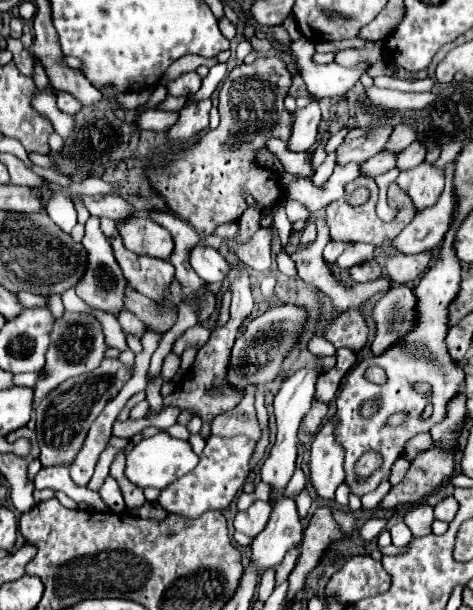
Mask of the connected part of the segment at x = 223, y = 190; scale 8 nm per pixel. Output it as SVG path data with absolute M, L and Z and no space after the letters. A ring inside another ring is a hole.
M259 56L253 64L235 66L227 74L227 78L219 90L219 114L221 114L219 128L207 132L199 140L199 144L193 146L189 152L169 154L169 158L171 158L169 164L151 168L149 178L151 178L151 184L155 186L155 190L167 200L169 208L175 214L183 216L183 220L187 220L199 234L213 234L217 226L231 222L231 220L239 220L247 208L245 192L251 194L261 208L275 206L277 200L281 200L283 192L279 188L277 174L273 174L271 170L265 170L263 166L257 164L255 150L259 146L265 146L267 138L271 138L271 136L277 136L283 142L287 142L287 138L291 134L291 120L283 106L283 100L285 100L289 88L291 88L291 74L289 74L285 62L277 56Z

